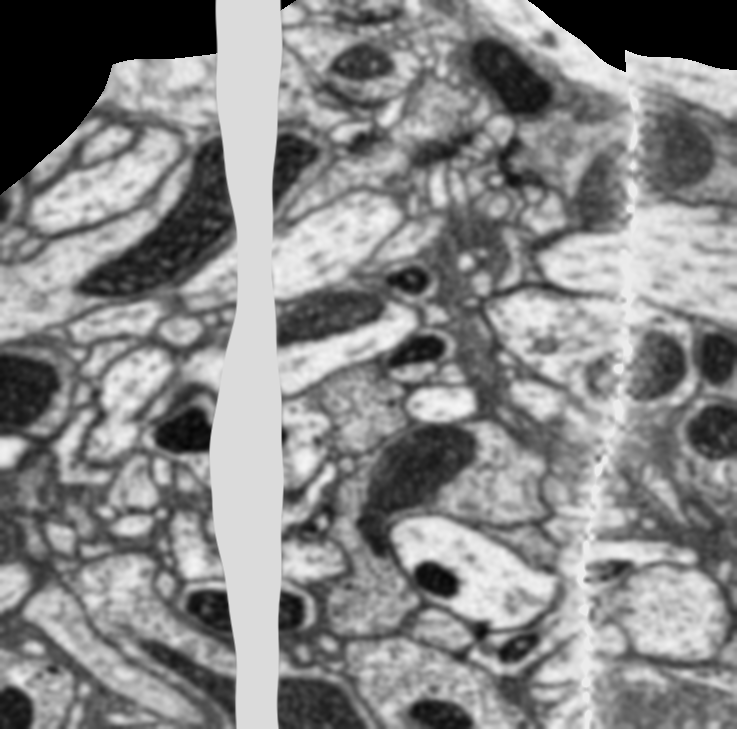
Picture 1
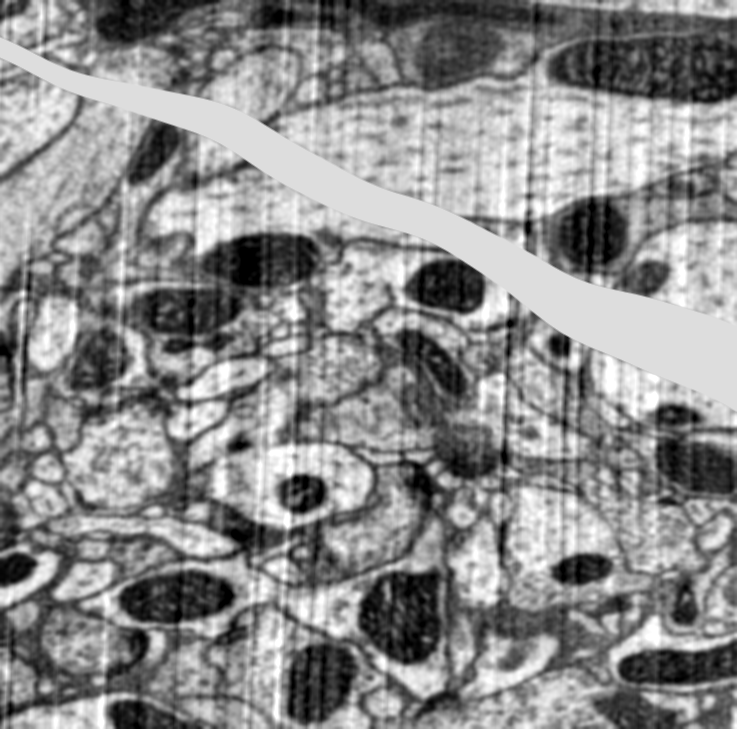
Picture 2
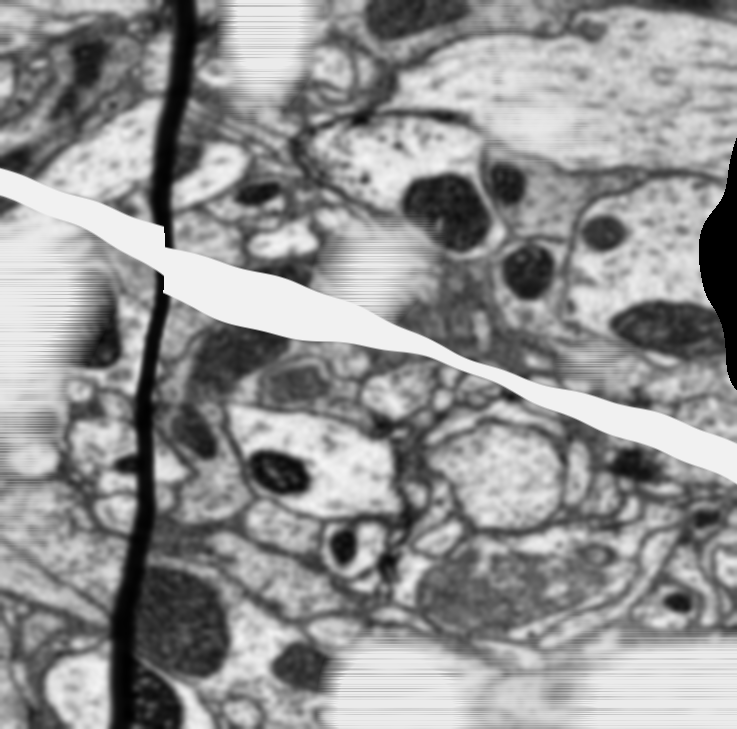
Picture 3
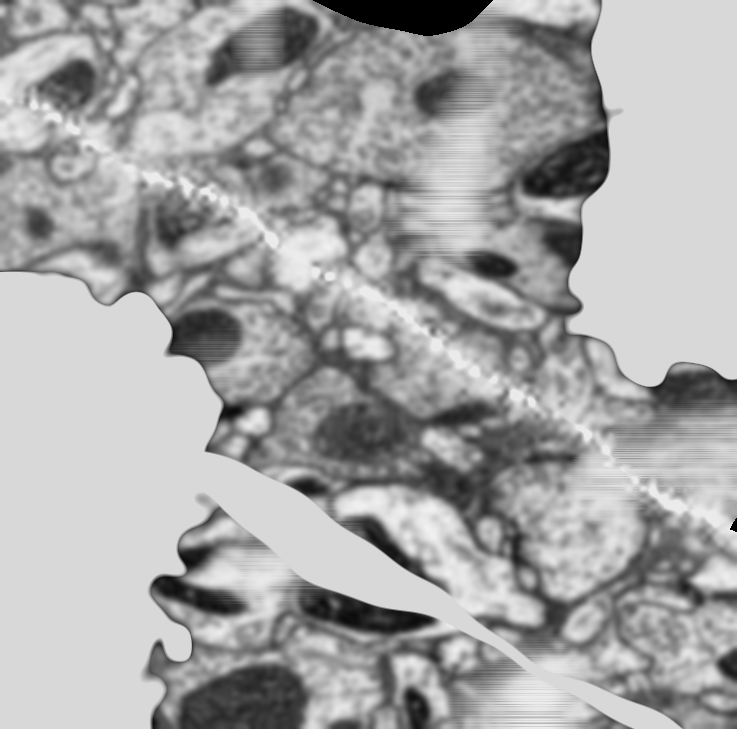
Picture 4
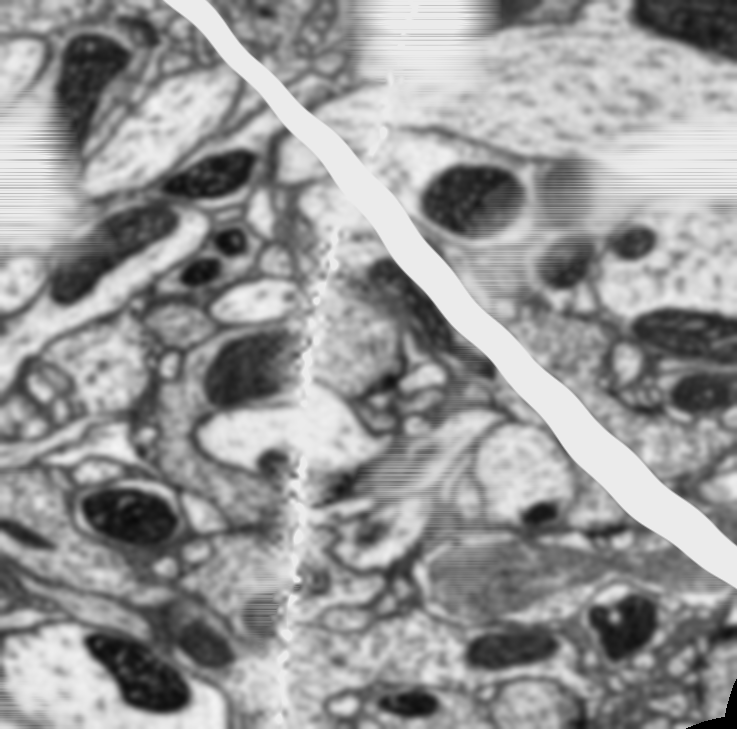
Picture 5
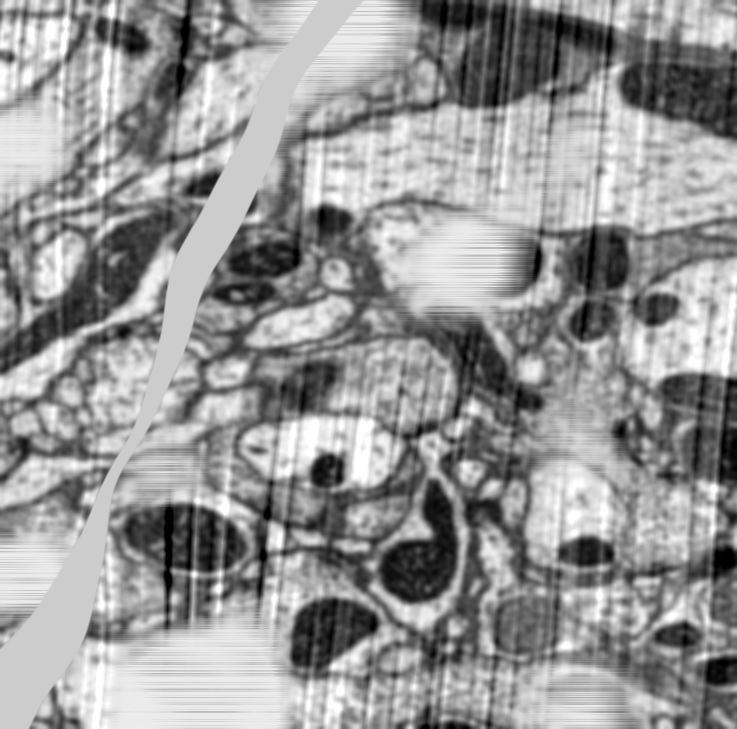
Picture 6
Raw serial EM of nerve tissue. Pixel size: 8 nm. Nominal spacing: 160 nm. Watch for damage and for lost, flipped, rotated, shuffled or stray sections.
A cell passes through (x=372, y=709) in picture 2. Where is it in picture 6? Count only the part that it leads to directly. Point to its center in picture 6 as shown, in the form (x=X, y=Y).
(x=399, y=659)

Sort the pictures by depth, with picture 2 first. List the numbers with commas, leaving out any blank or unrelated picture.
2, 6, 5, 1, 3, 4

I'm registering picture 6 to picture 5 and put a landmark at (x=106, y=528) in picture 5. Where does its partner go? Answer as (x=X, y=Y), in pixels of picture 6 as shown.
(x=159, y=550)

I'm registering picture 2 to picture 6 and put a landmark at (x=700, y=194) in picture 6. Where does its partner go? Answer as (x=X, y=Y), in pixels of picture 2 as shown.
(x=679, y=158)

